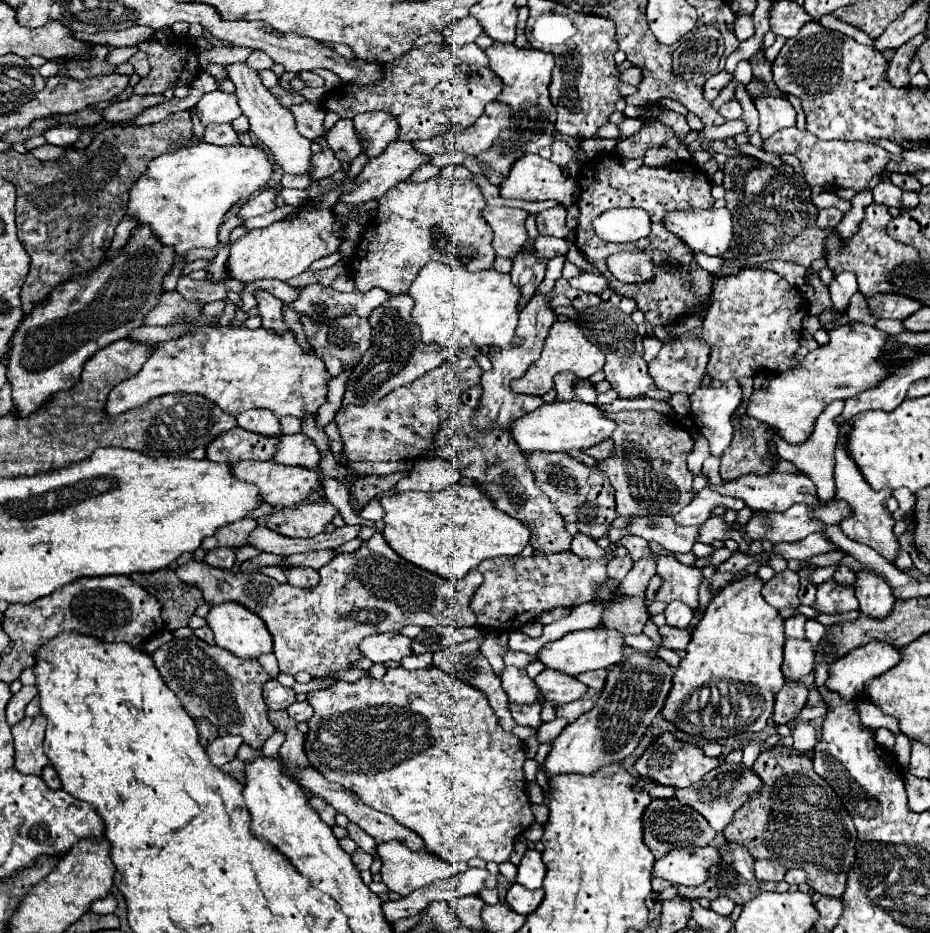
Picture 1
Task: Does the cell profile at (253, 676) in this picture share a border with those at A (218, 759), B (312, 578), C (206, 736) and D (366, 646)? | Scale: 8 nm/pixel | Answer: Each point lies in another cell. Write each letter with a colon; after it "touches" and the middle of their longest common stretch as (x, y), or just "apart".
A: touches (238, 735)
B: apart
C: touches (209, 721)
D: apart

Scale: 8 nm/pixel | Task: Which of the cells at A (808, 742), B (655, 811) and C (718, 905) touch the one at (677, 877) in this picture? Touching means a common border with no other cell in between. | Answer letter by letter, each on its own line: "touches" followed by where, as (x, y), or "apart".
A: apart
B: touches (682, 848)
C: apart

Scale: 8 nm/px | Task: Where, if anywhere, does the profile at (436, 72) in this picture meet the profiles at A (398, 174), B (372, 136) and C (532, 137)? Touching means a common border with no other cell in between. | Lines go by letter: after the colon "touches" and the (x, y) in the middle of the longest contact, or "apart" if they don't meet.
A: touches (404, 140)
B: touches (384, 111)
C: touches (495, 74)

